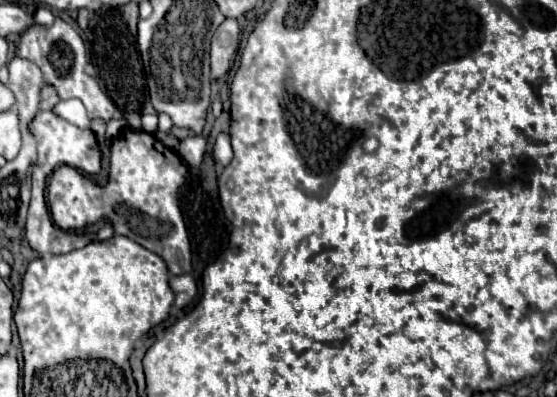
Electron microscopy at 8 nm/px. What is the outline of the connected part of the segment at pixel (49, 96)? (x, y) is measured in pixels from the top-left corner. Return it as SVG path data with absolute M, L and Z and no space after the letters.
M43 83L43 87L41 87L41 103L39 103L39 109L53 109L57 103L59 103L59 97L57 97L55 87Z

